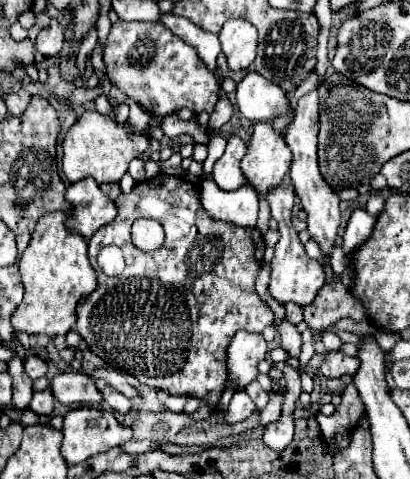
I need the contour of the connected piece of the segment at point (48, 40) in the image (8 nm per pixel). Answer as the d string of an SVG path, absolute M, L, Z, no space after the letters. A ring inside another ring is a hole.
M60 22L40 30L40 34L36 38L36 48L44 56L48 56L48 58L56 56L62 50L62 46L64 46L64 28L60 26Z

